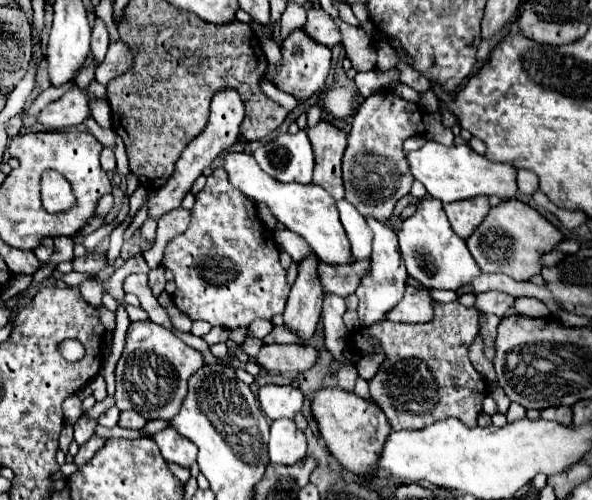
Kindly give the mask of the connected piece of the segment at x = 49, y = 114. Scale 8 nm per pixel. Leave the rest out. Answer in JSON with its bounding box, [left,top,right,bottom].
[39,79,107,129]

